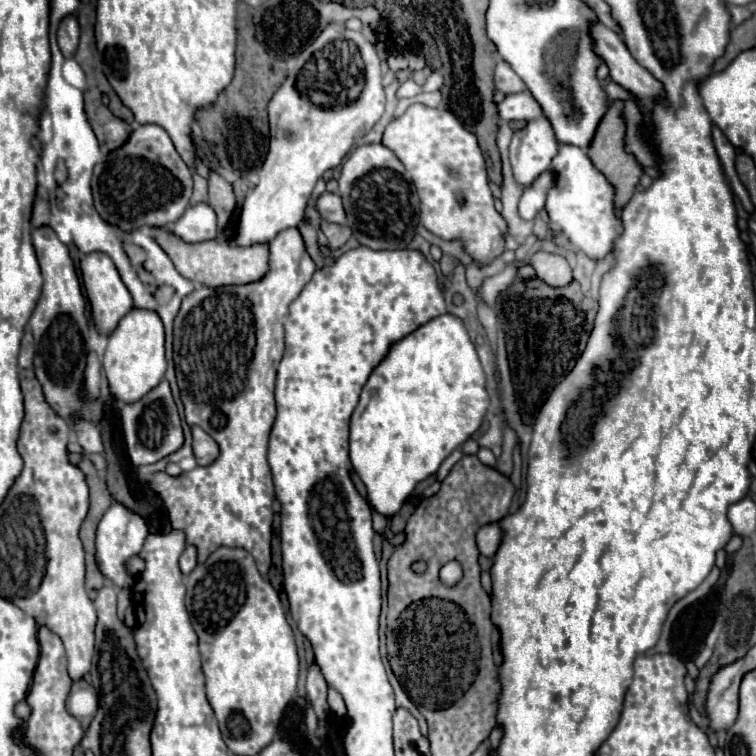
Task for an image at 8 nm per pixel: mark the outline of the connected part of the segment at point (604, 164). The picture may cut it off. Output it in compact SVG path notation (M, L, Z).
M616 100L608 110L606 114L602 116L598 128L596 128L596 134L588 146L588 156L590 160L594 162L594 166L604 174L604 178L614 186L614 208L616 212L620 212L624 208L624 204L632 198L634 194L634 188L642 176L642 168L640 164L634 160L634 156L626 154L624 150L624 122L620 120L620 110L622 110L622 102Z

